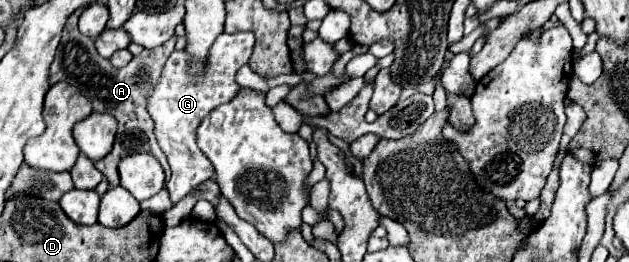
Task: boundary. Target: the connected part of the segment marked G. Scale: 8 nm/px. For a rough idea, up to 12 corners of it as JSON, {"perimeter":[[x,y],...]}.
{"perimeter":[[252,32],[220,34],[208,74],[172,52],[148,98],[180,202],[214,176],[196,142],[200,122],[232,100]]}

